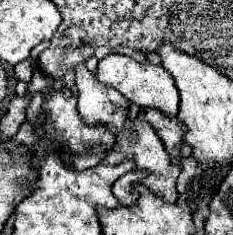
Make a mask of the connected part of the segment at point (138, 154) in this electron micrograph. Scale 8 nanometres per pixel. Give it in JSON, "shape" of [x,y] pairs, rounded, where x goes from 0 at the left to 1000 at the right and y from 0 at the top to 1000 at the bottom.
{"shape":[[[545,506],[536,540],[494,566],[494,617],[485,617],[485,634],[459,643],[451,685],[468,685],[468,702],[502,702],[536,668],[571,677],[588,719],[639,728],[639,745],[648,745],[639,749],[639,774],[609,774],[639,804],[734,864],[751,864],[764,851],[768,826],[755,804],[755,779],[768,753],[768,702],[734,702],[734,677],[725,677],[708,626],[691,617],[691,591],[631,532],[631,515],[614,515],[614,506]]]}

